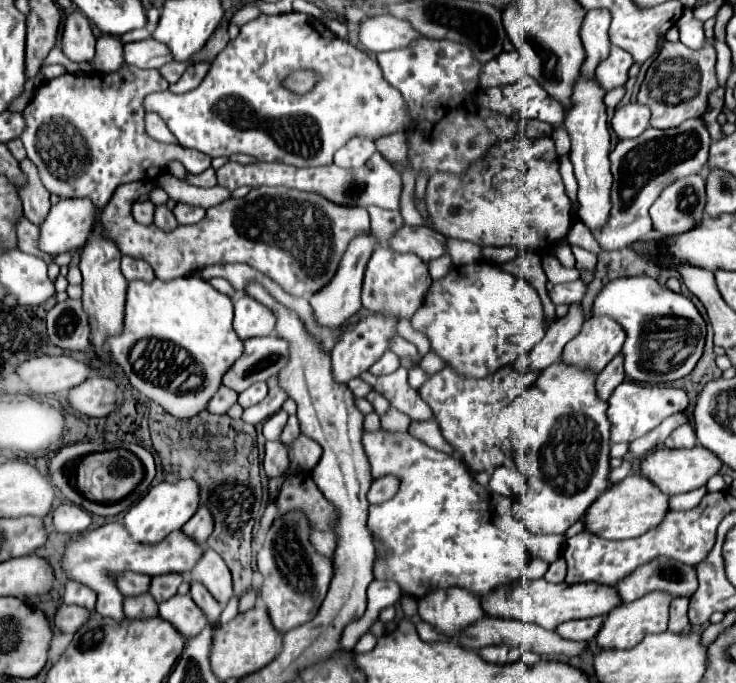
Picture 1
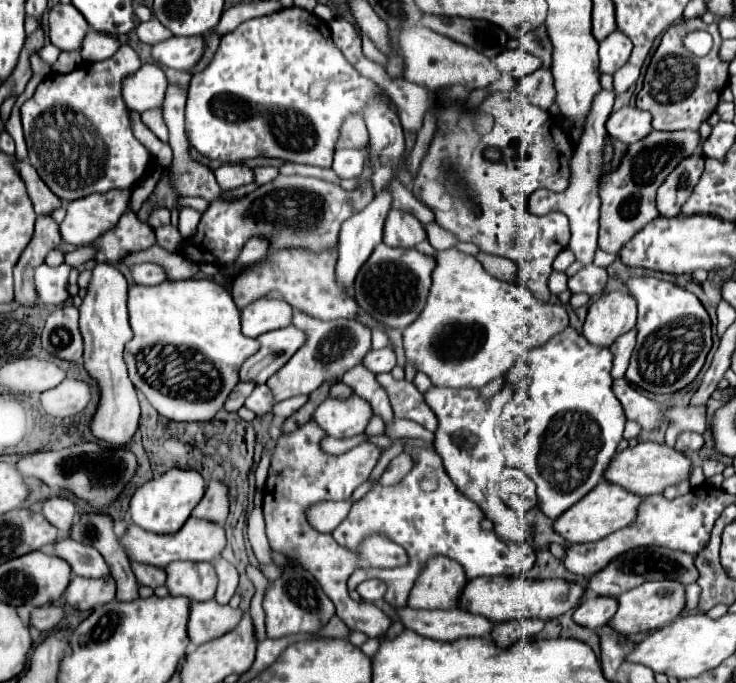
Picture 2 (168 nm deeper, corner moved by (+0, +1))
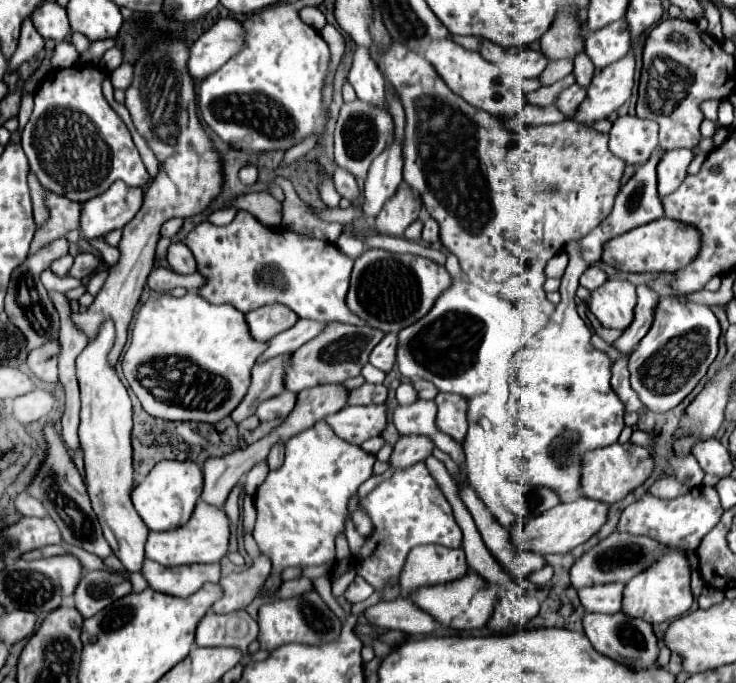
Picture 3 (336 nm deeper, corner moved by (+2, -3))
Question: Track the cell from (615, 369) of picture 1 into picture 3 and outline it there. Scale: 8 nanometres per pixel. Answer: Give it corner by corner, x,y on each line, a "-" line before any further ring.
645,285
637,287
637,307
635,307
635,319
633,323
623,331
623,335
613,343
613,347
621,353
621,355
631,355
631,351
637,347
637,343
647,335
651,323
653,323
653,309
657,305
659,295
655,291
651,291

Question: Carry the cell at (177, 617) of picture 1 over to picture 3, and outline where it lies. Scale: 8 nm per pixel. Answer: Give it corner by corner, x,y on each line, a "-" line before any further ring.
243,609
225,615
209,611
197,625
195,643
199,647
237,647
245,653
257,633
257,621

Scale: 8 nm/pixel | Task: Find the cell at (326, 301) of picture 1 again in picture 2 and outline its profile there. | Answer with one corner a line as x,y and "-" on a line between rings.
385,185
375,197
373,201
367,205
367,209
361,209
359,213
355,213
353,217
349,217
343,225
341,225
341,233
339,233
339,261
337,261
337,279
343,287
351,289
355,275
359,271
359,267
367,261
367,257
371,255
371,251
375,249
375,245
381,243
383,239
383,223
387,219
387,213
391,209
391,189

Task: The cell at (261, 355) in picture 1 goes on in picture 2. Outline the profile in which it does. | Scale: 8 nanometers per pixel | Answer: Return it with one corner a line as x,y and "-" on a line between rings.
289,325
279,331
263,333
257,337
257,341
261,343
261,349
243,363
241,381
265,383
275,371
281,369
281,365
287,363
287,359
295,355
307,337
301,329

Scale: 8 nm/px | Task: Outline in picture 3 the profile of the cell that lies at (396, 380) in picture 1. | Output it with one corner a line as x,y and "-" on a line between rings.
415,401
411,405
397,405
393,411
393,423
401,435
429,437
437,449
449,453
457,465
465,461
463,449
457,441
437,429
435,401

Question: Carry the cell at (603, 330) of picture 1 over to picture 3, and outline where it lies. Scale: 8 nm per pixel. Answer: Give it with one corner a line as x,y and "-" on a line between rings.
611,281
591,291
589,311
605,329
625,329
633,321
633,305
637,305
635,285
629,281

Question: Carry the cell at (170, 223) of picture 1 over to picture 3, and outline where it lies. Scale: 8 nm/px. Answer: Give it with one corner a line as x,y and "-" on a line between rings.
171,243
169,249
167,249
167,261
171,265
171,269
175,273
181,273
181,275
189,275
189,273
195,273
197,271
197,265
195,265
195,257
193,253
189,251
189,247
185,243

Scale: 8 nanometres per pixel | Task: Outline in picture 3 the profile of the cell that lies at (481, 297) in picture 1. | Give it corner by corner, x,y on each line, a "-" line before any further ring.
453,277
451,287
447,287
441,297
437,297
433,309
419,319
417,323
399,331
399,347
397,347
397,367
401,375
413,379
421,377
431,381
439,391
457,393
467,399
483,393
493,377
507,377
509,365
517,349
523,345
523,319
511,301
503,297
489,295
483,289
475,287
467,279

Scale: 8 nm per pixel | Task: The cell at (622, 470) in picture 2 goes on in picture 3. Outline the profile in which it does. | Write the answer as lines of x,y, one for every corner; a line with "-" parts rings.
615,443
605,449
595,449
585,455
581,471
581,491
585,497
593,497
605,503
617,503
643,485
653,473
653,453
647,447
635,443

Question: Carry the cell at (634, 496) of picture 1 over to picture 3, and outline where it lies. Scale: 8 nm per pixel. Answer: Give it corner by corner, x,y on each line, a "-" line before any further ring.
579,497
571,503
561,503
549,511
545,511
541,517
533,517
531,521
523,521
519,523
511,535
513,541
519,549
523,551
533,551
537,555
545,555
545,553
567,553
571,549
575,549
577,545
585,543
587,539
591,539
607,521
611,505
603,503
603,501
593,501
589,497

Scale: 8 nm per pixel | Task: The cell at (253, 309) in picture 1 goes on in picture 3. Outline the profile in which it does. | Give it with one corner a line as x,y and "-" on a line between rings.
275,303
275,305
263,305
263,307
247,313
245,319
247,319
249,333
253,339
269,341
277,333
293,327
299,317
289,307

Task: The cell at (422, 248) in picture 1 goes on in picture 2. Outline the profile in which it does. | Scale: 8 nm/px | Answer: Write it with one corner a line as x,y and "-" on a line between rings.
391,209
383,229
383,243
389,247
409,249
425,241
425,229
411,213
401,209

